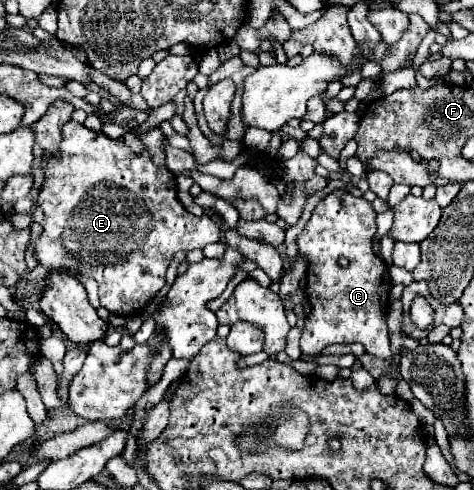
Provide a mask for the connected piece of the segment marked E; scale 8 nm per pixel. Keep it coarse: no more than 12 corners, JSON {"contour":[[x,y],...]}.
{"contour":[[62,127],[34,257],[140,315],[222,237],[122,139]]}

